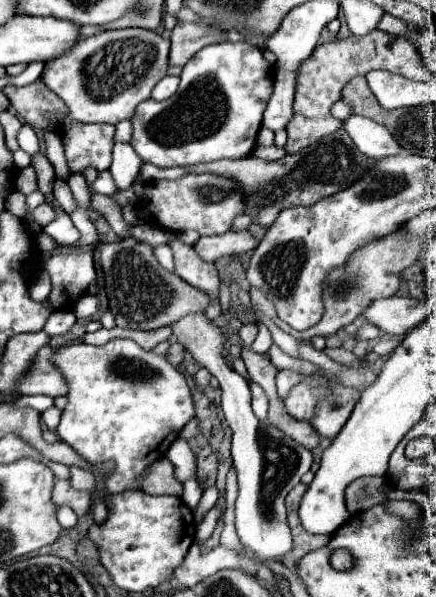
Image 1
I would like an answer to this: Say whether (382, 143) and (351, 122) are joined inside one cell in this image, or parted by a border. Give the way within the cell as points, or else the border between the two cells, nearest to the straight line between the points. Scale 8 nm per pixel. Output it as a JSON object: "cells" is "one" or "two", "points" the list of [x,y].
{"cells":"one","points":[[367,133]]}

